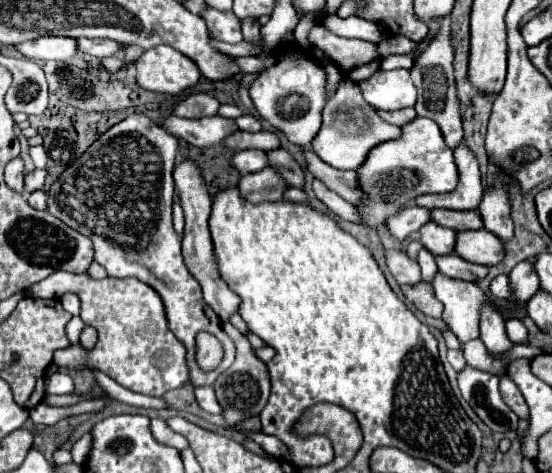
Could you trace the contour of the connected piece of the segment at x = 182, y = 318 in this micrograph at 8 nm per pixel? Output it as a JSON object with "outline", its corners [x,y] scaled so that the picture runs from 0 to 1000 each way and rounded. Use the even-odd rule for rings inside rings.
{"outline":[[[237,241],[223,258],[197,271],[158,321],[147,330],[136,347],[129,347],[103,385],[89,402],[89,427],[85,444],[103,457],[111,469],[129,478],[132,486],[161,499],[172,516],[172,554],[190,562],[194,579],[205,588],[252,588],[255,596],[270,600],[295,634],[299,647],[299,672],[306,685],[306,698],[335,727],[339,736],[339,774],[342,774],[342,808],[346,816],[386,816],[393,795],[408,786],[422,761],[426,761],[426,727],[422,719],[400,698],[400,677],[386,655],[371,643],[364,626],[364,605],[353,592],[353,584],[342,575],[342,567],[332,554],[328,537],[328,507],[332,499],[317,490],[310,469],[310,431],[313,431],[313,351],[321,330],[321,292],[313,283],[299,279],[292,262],[277,258],[263,241]],[[364,698],[386,702],[408,740],[404,774],[397,774],[386,786],[364,786],[353,770],[353,706]]]}

